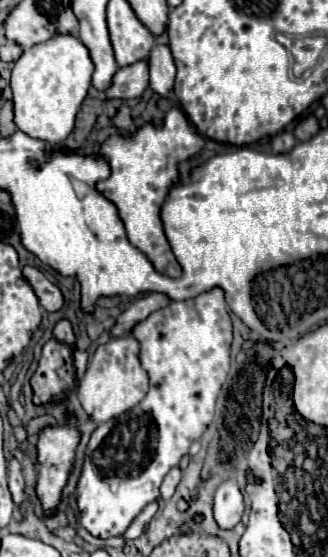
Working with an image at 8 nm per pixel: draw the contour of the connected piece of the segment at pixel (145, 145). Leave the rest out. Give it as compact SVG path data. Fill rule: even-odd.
M172 107L162 121L162 127L138 127L134 133L110 135L98 149L98 157L110 165L110 177L96 183L96 189L116 205L118 215L124 223L128 241L144 253L156 271L168 277L180 277L182 267L176 261L168 239L162 229L160 209L172 185L180 181L178 163L196 157L204 147L204 137L186 119L186 115Z

